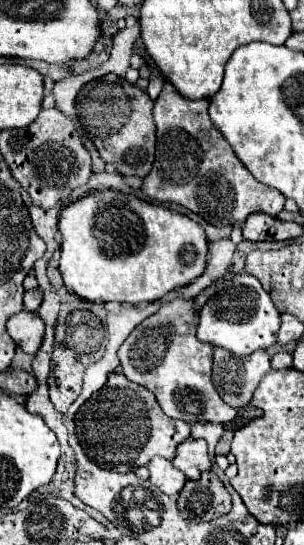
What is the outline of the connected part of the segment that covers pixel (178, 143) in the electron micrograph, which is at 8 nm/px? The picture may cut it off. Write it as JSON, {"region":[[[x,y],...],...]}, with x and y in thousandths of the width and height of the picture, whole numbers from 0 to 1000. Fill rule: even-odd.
{"region":[[[546,150],[526,176],[507,187],[507,224],[513,224],[513,301],[493,312],[493,319],[474,327],[467,352],[493,360],[513,371],[572,371],[625,389],[658,393],[678,407],[691,407],[711,418],[730,415],[770,415],[770,411],[803,411],[809,400],[836,389],[868,389],[888,396],[908,396],[934,382],[934,360],[908,349],[888,345],[862,334],[849,334],[822,312],[789,297],[783,305],[783,286],[730,250],[730,242],[697,228],[684,213],[684,180],[664,183],[618,183],[579,169],[579,161]]]}

